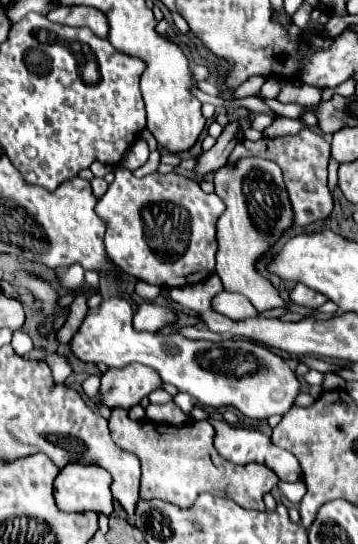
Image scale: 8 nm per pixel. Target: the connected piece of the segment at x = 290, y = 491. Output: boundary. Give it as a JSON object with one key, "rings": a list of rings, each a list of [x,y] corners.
{"rings":[[[303,480],[293,482],[293,484],[279,482],[279,488],[281,488],[281,494],[283,494],[289,502],[293,502],[293,504],[299,504],[299,502],[301,502],[301,498],[305,496],[305,492],[307,492],[307,486],[305,486],[305,482],[303,482]]]}

